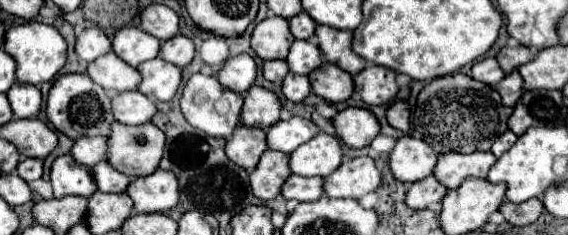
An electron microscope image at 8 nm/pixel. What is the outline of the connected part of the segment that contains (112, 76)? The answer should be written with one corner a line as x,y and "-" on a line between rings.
108,53
98,61
92,61
86,73
106,91
118,91
118,93
138,89
138,81
142,81
138,69
126,65
126,61
122,61
114,53

